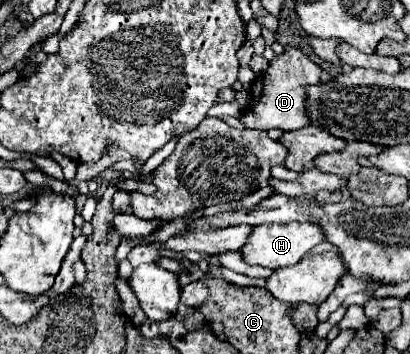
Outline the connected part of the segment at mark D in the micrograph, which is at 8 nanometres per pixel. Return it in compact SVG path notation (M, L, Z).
M287 46L283 54L275 56L269 62L269 68L265 74L261 74L253 86L251 86L251 104L245 108L245 112L239 116L245 128L257 128L257 130L299 130L305 128L309 122L309 116L305 112L305 86L319 84L323 78L323 70L311 62L299 48Z

